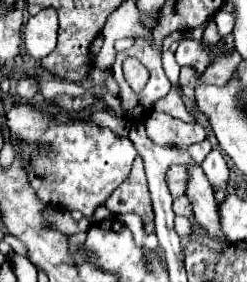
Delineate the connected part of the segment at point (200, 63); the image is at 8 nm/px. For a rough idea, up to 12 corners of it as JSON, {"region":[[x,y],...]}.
{"region":[[182,41],[176,49],[178,65],[202,75],[212,57],[198,41]]}

